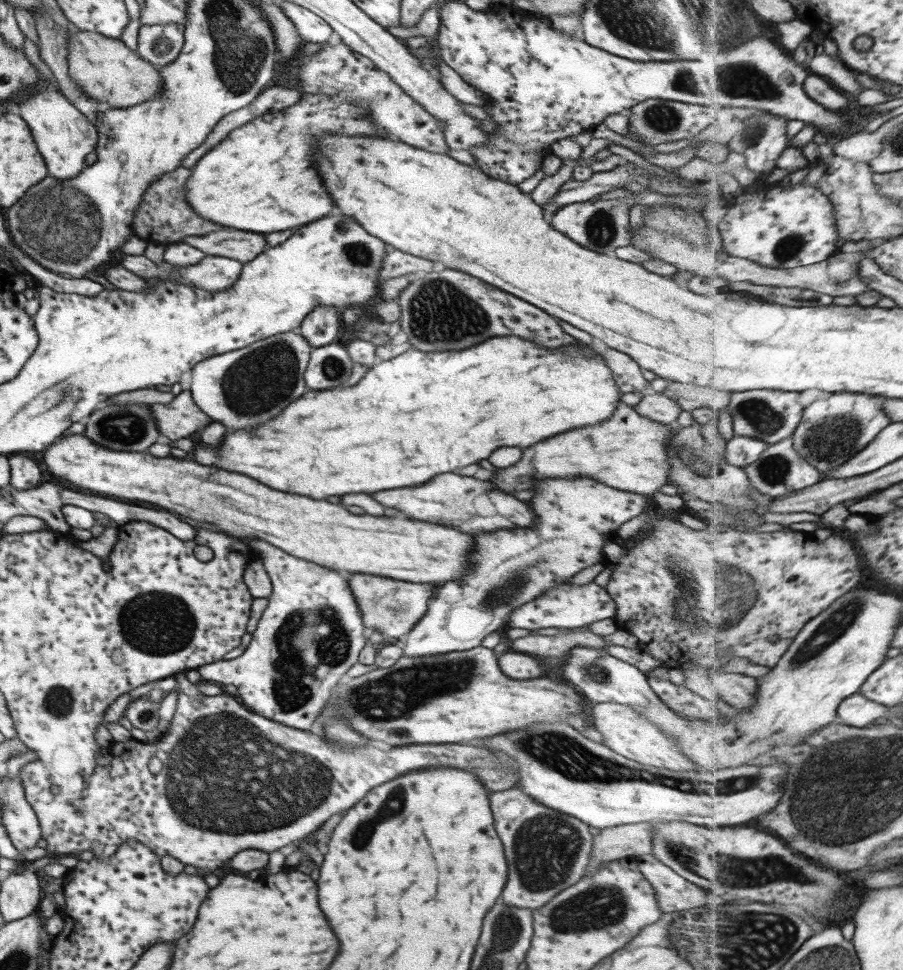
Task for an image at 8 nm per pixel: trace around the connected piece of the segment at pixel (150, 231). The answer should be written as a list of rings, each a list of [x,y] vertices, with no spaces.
[[[175,168],[173,172],[162,174],[156,182],[150,184],[143,193],[140,205],[134,212],[132,220],[132,234],[138,236],[143,242],[157,243],[163,246],[177,243],[184,236],[201,236],[207,234],[211,230],[221,230],[221,226],[209,222],[209,220],[201,220],[197,218],[197,214],[189,208],[189,204],[185,202],[185,178],[189,178],[189,170],[187,168]]]

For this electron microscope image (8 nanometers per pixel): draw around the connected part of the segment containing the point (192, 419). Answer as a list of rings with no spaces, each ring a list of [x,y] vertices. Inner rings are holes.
[[[181,391],[166,404],[150,404],[150,413],[154,418],[162,440],[179,440],[193,434],[199,426],[209,424],[211,420],[203,414],[192,401],[188,391]]]

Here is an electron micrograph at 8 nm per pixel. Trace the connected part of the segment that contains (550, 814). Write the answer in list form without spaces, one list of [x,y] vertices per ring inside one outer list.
[[[516,788],[490,792],[488,799],[509,872],[505,890],[501,892],[503,904],[532,911],[582,877],[590,861],[593,837],[586,824],[532,801],[528,794]]]

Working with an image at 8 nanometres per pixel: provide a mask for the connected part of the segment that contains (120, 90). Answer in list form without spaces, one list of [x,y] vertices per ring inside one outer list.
[[[67,28],[65,58],[69,78],[104,107],[127,109],[162,92],[162,80],[157,74],[157,68],[139,59],[119,39],[101,37],[97,33],[79,31],[77,28],[73,38],[69,38],[70,33]]]

